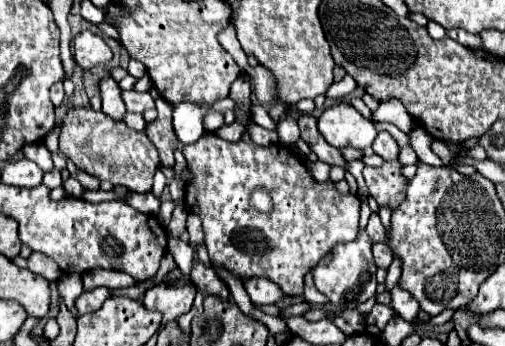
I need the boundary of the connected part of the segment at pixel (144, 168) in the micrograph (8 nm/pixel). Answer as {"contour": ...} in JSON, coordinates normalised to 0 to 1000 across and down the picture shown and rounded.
{"contour":[[[141,312],[117,376],[117,439],[129,445],[141,468],[152,474],[156,491],[196,514],[196,520],[216,520],[228,538],[248,538],[259,555],[299,555],[303,543],[303,509],[307,491],[315,486],[315,445],[311,428],[299,416],[299,405],[287,393],[287,382],[267,382],[251,370],[244,347],[224,347],[220,335],[204,324],[188,324],[180,312]]]}

